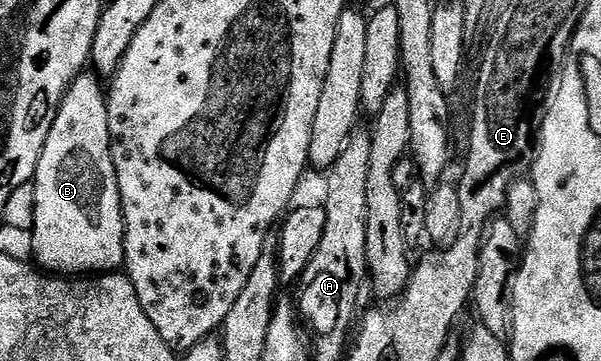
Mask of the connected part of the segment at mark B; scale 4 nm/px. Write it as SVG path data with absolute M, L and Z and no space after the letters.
M81 74L68 87L60 109L56 111L54 126L46 138L46 146L42 146L42 158L38 158L38 166L34 183L36 185L36 209L34 210L34 226L32 227L32 255L35 263L45 273L59 274L64 278L84 278L89 274L112 274L124 268L124 215L122 214L122 198L118 190L118 178L112 161L112 143L110 142L110 122L108 121L108 102L105 89L102 87L101 77L95 74Z

